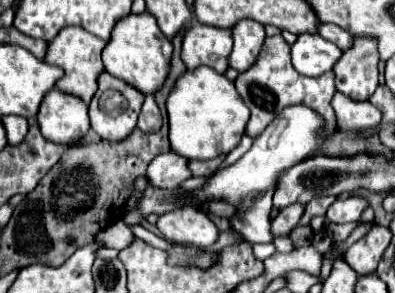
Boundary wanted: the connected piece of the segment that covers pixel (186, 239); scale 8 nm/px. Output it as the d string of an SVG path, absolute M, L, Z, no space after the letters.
M182 207L164 213L156 221L156 229L168 241L188 243L200 249L214 245L220 233L200 207Z

